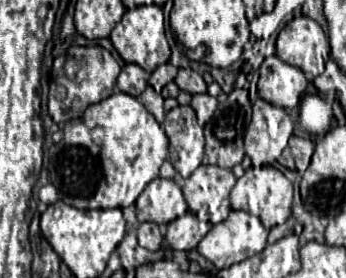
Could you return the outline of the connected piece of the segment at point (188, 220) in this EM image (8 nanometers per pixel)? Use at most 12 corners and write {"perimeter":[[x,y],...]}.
{"perimeter":[[195,214],[167,224],[165,242],[173,250],[191,250],[209,222]]}

